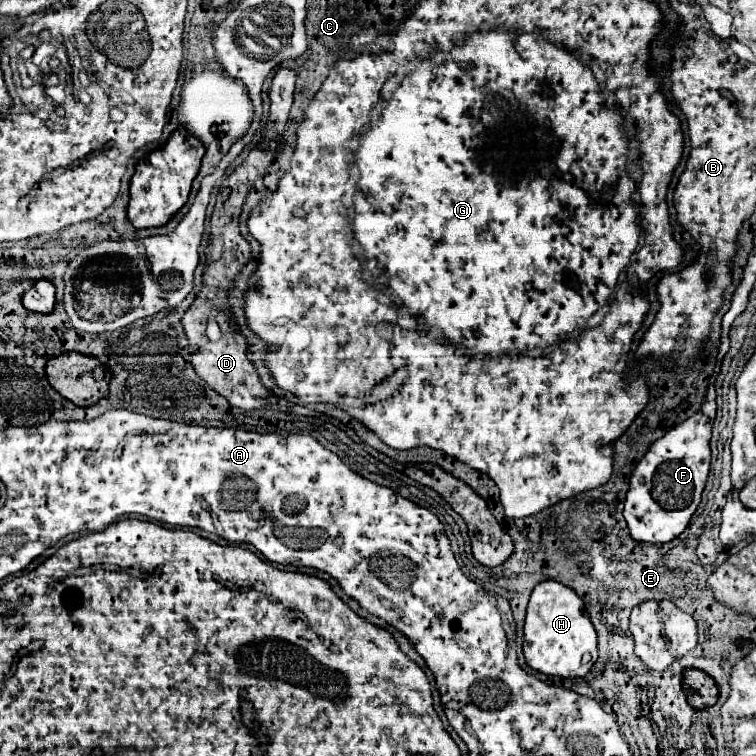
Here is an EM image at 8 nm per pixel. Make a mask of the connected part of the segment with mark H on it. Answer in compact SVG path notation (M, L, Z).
M556 580L540 582L530 596L524 626L524 658L526 664L542 674L560 678L586 676L590 664L582 664L582 654L590 654L596 662L596 630L584 608L584 600Z

